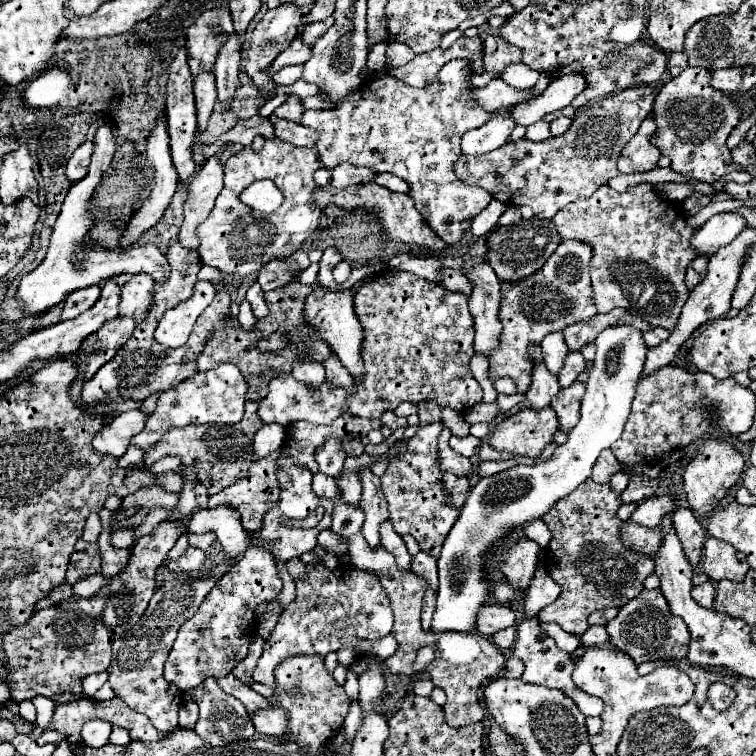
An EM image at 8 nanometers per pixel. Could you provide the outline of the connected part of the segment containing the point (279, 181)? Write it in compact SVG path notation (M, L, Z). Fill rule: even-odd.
M266 140L262 152L252 152L248 146L230 156L224 164L224 188L208 220L198 226L198 254L202 264L214 266L220 272L234 276L256 274L270 258L294 254L302 242L318 228L322 209L310 196L314 188L312 174L320 168L316 148L298 148L284 140ZM256 180L272 180L284 194L284 204L270 216L254 214L254 210L238 200L240 192Z

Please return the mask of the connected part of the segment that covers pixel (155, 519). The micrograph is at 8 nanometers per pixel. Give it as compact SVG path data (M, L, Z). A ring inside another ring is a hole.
M150 510L148 516L144 518L142 526L134 530L136 538L140 538L140 536L144 536L144 534L150 534L150 532L152 532L160 522L164 522L170 514L172 514L172 510Z

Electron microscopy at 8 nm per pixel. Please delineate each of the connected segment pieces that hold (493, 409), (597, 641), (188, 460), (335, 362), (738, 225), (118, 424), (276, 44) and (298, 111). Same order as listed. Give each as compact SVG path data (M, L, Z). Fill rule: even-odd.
M476 404L472 410L468 410L464 414L464 420L468 424L474 424L474 422L492 422L498 414L498 406L496 404Z
M590 626L590 628L584 632L584 636L580 636L580 642L582 642L582 646L586 646L586 648L604 646L608 640L610 640L610 638L608 638L608 632L606 632L604 626Z
M250 402L246 404L244 418L238 424L226 426L226 424L202 424L202 426L184 426L184 428L172 428L146 456L144 464L152 466L154 462L162 460L164 456L176 456L182 460L184 466L194 468L198 480L206 486L208 494L218 494L226 486L234 484L240 478L248 476L248 470L254 462L254 434L262 428L258 416L258 404Z
M332 354L326 362L324 362L324 368L326 368L326 382L330 382L332 386L336 388L344 388L344 390L356 390L356 382L354 378L348 374L348 370L340 364L338 356Z
M738 212L714 214L702 228L692 236L692 248L696 254L714 254L720 246L730 244L746 228L744 218Z
M140 410L122 412L118 416L114 416L110 420L110 424L102 426L102 430L92 440L92 446L100 454L120 458L128 448L130 436L138 434L144 428L144 422L146 422L146 416Z
M288 2L288 4L282 4L274 10L268 10L264 14L262 20L258 20L254 32L252 32L252 38L250 38L250 46L248 46L248 58L246 58L246 64L244 64L244 72L254 80L256 86L264 88L264 94L274 96L274 82L268 80L268 76L264 76L264 70L272 64L272 60L276 58L276 54L280 54L284 48L290 46L290 42L296 38L296 28L300 24L300 8L294 4L294 2Z
M290 94L286 98L286 102L274 110L274 116L276 118L284 118L284 120L292 120L292 122L300 122L302 112L304 112L304 108L300 106L300 98Z

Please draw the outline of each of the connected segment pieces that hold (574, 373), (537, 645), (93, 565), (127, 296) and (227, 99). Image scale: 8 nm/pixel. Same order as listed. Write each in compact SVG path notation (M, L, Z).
M580 352L568 354L566 356L566 362L564 362L564 368L558 374L560 388L568 388L578 378L578 374L584 370L584 366L586 366L586 362L584 362L584 358L582 358Z
M536 618L522 620L520 626L517 628L517 640L514 644L512 654L526 664L526 670L524 670L524 674L522 674L522 680L524 680L524 682L530 682L530 684L542 684L542 686L558 688L558 690L562 690L566 696L570 696L570 698L576 702L576 706L580 708L580 712L582 712L584 716L600 716L600 714L602 714L602 708L604 708L602 700L596 698L596 696L584 694L584 690L580 690L580 688L572 682L574 662L572 662L572 658L570 658L570 654L564 652L564 650L560 650L560 648L556 646L555 641L540 630L540 622L538 622Z
M96 544L76 552L76 556L70 560L68 564L68 572L66 572L66 582L74 584L76 580L80 580L82 576L88 574L98 574L100 572L100 554Z
M132 274L132 278L122 286L120 316L128 316L134 322L142 322L152 304L154 280L146 274Z
M230 34L228 40L222 44L220 54L216 58L216 66L214 66L214 76L216 76L216 86L218 86L218 102L224 108L230 108L234 92L240 86L240 82L238 82L240 62L242 62L240 60L240 36Z

